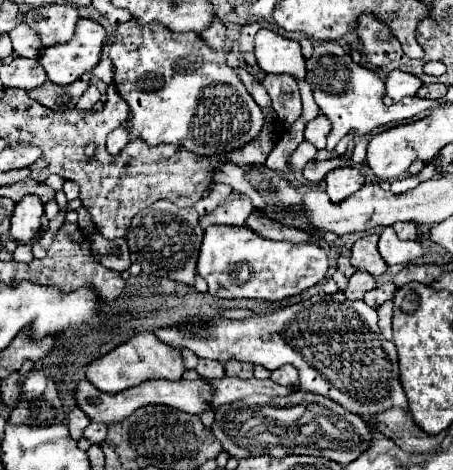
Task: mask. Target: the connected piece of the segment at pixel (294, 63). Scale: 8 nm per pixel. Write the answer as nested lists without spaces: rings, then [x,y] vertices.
[[[261,28],[255,36],[255,58],[259,68],[267,74],[289,74],[305,80],[305,58],[295,40]]]

